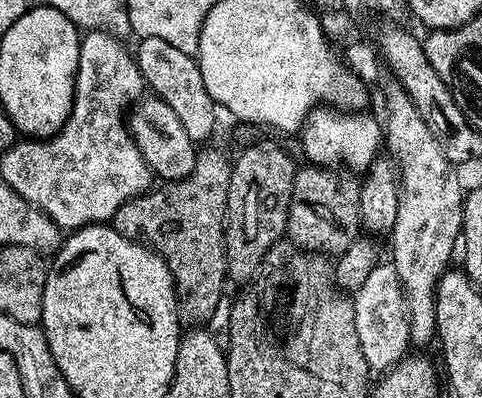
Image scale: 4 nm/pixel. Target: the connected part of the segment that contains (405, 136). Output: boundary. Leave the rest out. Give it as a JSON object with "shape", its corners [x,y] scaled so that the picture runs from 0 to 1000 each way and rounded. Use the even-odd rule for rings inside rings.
{"shape":[[[813,219],[799,249],[805,296],[793,304],[793,344],[801,357],[803,382],[822,410],[830,487],[826,490],[826,540],[817,570],[809,578],[813,595],[813,646],[809,661],[826,681],[830,719],[838,734],[838,769],[846,774],[846,854],[857,869],[880,872],[888,854],[905,847],[905,709],[932,673],[938,633],[948,633],[950,608],[963,570],[965,467],[954,467],[954,445],[946,437],[948,417],[909,369],[909,349],[884,319],[884,299],[867,289],[867,269],[851,249],[840,224]]]}

